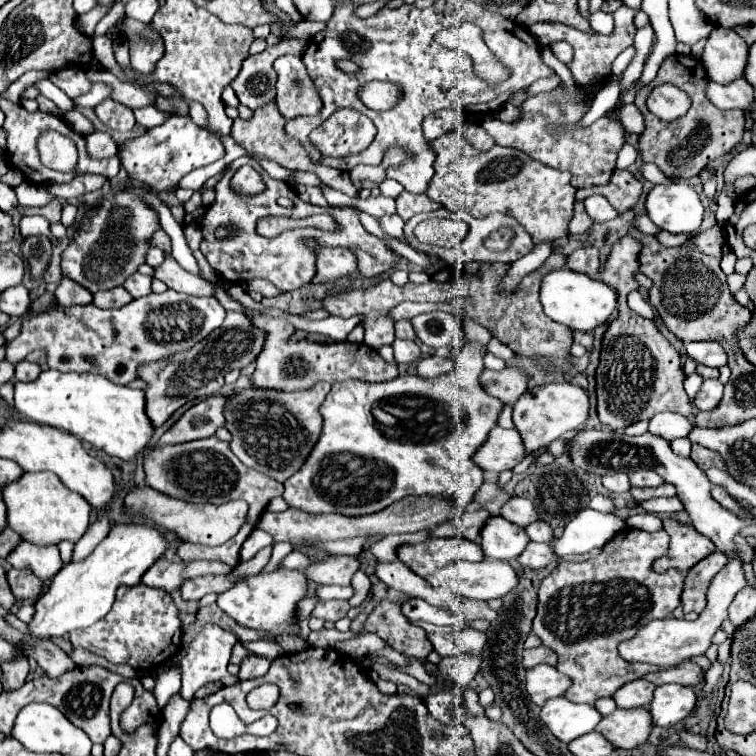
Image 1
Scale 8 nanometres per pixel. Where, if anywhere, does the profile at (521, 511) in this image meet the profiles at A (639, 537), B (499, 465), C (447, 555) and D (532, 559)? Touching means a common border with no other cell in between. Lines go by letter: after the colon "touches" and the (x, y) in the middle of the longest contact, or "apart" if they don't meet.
A: apart
B: apart
C: apart
D: apart

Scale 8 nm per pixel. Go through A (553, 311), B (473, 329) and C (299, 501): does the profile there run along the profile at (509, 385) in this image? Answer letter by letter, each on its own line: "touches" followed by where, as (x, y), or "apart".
A: apart
B: apart
C: touches (488, 392)

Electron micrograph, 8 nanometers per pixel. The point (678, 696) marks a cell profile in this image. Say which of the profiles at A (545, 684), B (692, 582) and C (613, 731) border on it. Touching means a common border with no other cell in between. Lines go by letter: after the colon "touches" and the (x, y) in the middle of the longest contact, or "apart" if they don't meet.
A: apart
B: apart
C: touches (650, 715)

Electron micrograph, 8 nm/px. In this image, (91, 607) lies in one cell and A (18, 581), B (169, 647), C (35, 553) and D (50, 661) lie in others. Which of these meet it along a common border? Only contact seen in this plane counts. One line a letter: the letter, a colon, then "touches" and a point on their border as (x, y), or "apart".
A: touches (40, 595)
B: touches (110, 607)
C: touches (53, 576)
D: touches (42, 638)

